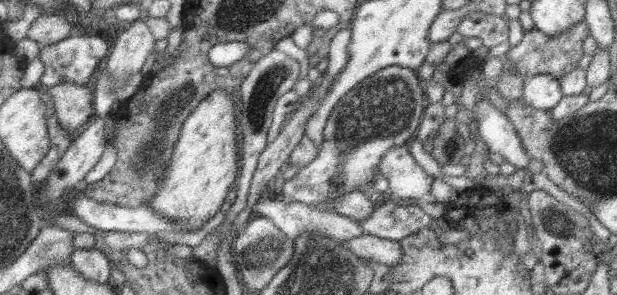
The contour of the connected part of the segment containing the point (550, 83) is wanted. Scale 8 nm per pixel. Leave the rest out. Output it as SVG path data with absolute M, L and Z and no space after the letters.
M538 74L524 77L522 85L522 101L534 109L549 110L562 99L559 78Z

